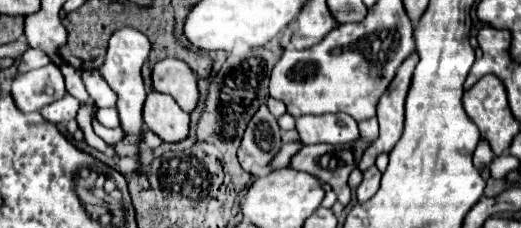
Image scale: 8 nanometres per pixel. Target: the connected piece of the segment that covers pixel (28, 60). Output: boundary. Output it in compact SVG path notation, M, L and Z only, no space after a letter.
M30 48L30 50L22 56L22 62L20 62L18 72L28 72L28 70L32 70L32 68L40 68L40 66L50 64L50 62L52 62L52 58L50 58L46 52Z

